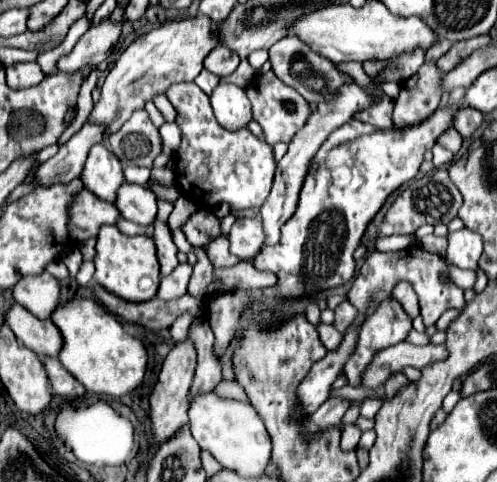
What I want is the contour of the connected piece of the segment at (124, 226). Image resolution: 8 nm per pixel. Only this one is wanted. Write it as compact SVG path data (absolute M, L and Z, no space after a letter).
M120 217L120 221L116 223L116 227L122 231L122 233L126 233L126 235L138 235L138 233L142 233L142 235L150 235L152 237L152 231L154 231L154 227L140 227L140 225L136 225L136 223L130 223L130 221L124 221L124 217Z

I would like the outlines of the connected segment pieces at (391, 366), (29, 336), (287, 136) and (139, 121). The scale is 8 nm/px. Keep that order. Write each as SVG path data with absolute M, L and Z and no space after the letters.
M402 341L400 345L392 345L388 349L380 349L380 353L376 353L376 357L372 357L372 365L364 371L364 381L360 383L360 387L376 389L394 371L402 371L408 365L422 369L422 367L430 365L432 361L444 359L446 355L448 355L448 351L444 345L416 347L406 341Z
M14 305L8 311L6 321L14 331L16 339L36 355L56 357L60 353L64 341L60 337L60 329L56 329L56 325L50 319L42 321L28 313L28 309L24 309L22 305Z
M272 71L260 73L250 85L248 85L248 99L252 101L252 115L254 119L260 123L262 131L264 131L264 139L270 145L276 145L278 141L290 143L292 137L296 135L298 129L302 129L304 121L308 119L310 113L310 105L308 101L292 87L284 85Z
M136 109L126 127L110 137L110 151L122 153L130 165L152 167L154 157L160 155L160 133L144 109Z

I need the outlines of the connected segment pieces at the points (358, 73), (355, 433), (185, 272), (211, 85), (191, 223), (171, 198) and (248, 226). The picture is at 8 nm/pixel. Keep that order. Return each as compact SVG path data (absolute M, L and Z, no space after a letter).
M336 63L336 69L340 69L340 73L350 75L350 77L356 79L360 85L372 87L370 77L368 77L368 75L364 73L364 69L362 69L362 63Z
M346 423L346 425L342 425L342 441L340 441L342 449L344 449L344 451L354 449L354 447L358 445L360 435L362 435L362 431L360 431L354 423Z
M188 263L178 265L170 275L162 277L156 297L160 297L162 301L172 301L172 299L182 297L186 293L186 289L188 289L190 275L192 275L192 267Z
M206 69L194 79L194 83L204 91L204 93L212 93L216 87L218 87L218 83L220 83L220 77L216 77L214 73L208 73Z
M196 211L188 221L182 225L182 231L192 247L204 247L212 239L220 237L220 221L214 213Z
M152 183L152 185L148 185L148 187L150 187L150 191L154 191L154 193L156 193L156 197L158 197L160 201L174 203L174 201L178 199L178 195L180 195L180 189L178 189L176 185L166 187L166 185L156 185L156 183Z
M260 217L238 219L230 229L228 241L230 241L230 251L236 257L244 261L252 259L256 253L260 253L264 245L264 231L262 231Z

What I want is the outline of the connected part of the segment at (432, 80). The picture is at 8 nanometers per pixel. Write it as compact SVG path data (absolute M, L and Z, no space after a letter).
M426 61L416 75L412 75L410 79L400 83L400 95L396 99L396 107L394 107L394 125L396 127L404 127L404 125L414 125L422 119L426 119L432 111L438 109L440 97L442 97L442 77L444 71L438 69L436 61Z

